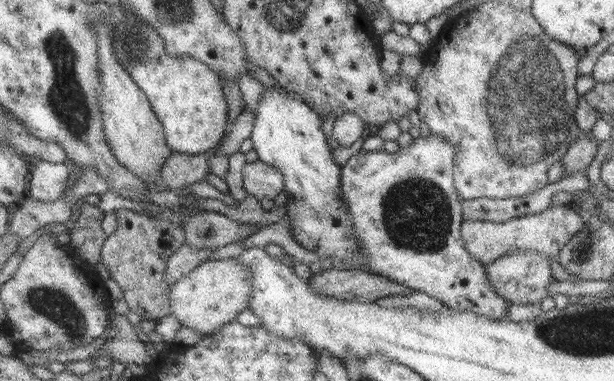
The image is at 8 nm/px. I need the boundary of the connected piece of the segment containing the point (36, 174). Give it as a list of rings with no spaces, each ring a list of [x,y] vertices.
[[[39,160],[31,176],[29,196],[43,202],[55,202],[70,186],[69,172],[65,163]]]

